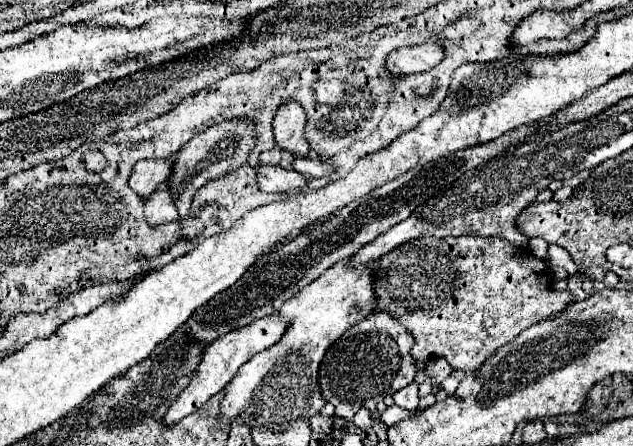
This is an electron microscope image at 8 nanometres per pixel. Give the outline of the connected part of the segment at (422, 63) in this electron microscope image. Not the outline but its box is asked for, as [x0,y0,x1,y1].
[388,43,444,75]

